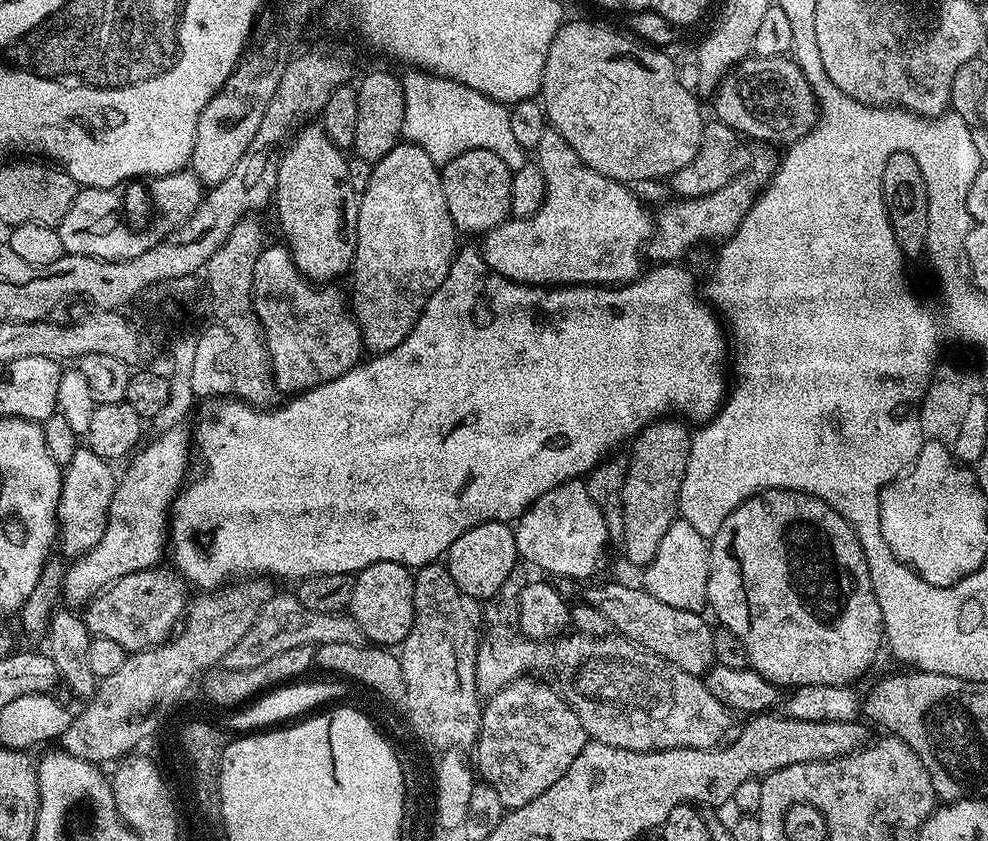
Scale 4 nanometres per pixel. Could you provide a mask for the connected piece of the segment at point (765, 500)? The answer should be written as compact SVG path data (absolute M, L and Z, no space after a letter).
M771 488L769 492L759 492L736 509L722 522L716 536L710 540L710 559L708 562L708 602L707 607L717 616L723 627L734 630L738 634L738 642L746 646L746 658L749 665L762 674L768 681L785 689L793 690L802 686L818 686L819 684L851 685L872 663L880 652L880 644L885 643L882 610L878 606L878 598L874 594L874 586L870 582L870 570L866 566L866 554L862 554L860 539L854 530L826 502L809 492L791 492L785 488Z

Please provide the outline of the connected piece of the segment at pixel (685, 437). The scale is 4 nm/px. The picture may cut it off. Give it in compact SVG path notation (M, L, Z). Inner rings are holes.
M661 418L648 424L635 437L628 456L626 482L622 486L622 518L624 542L622 551L632 564L646 566L658 554L658 545L666 530L678 518L680 487L690 458L692 432L680 418ZM688 427L688 428L687 428ZM636 444L636 445L635 445Z

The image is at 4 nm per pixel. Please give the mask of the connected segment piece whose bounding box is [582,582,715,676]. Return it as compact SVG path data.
M618 582L590 587L582 596L582 600L606 615L619 635L648 652L678 664L679 668L687 673L702 676L715 663L712 628L701 613L669 606L642 586L634 587Z

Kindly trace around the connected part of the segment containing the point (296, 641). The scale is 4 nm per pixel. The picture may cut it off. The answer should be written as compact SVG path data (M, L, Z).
M274 594L266 606L258 614L254 626L242 634L242 642L230 650L230 654L224 657L228 660L228 666L233 672L250 670L254 666L262 666L274 654L282 654L286 650L294 650L294 646L306 646L311 644L319 646L330 642L350 642L351 644L365 643L364 631L356 625L351 615L339 612L319 612L318 610L306 610L302 602L298 602L295 594L280 596Z

